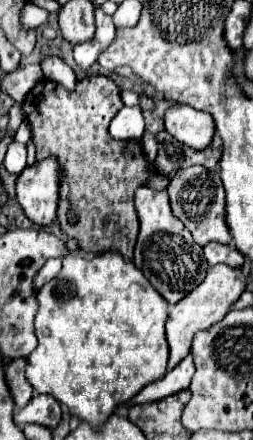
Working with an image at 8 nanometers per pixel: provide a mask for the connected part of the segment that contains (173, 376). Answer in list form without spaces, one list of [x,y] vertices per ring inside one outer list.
[[[192,352],[180,360],[164,378],[144,386],[130,402],[128,406],[132,404],[146,404],[146,402],[156,402],[156,400],[162,400],[170,394],[176,394],[184,388],[188,388],[190,380],[192,380],[192,374],[194,374],[194,358],[192,358]]]

